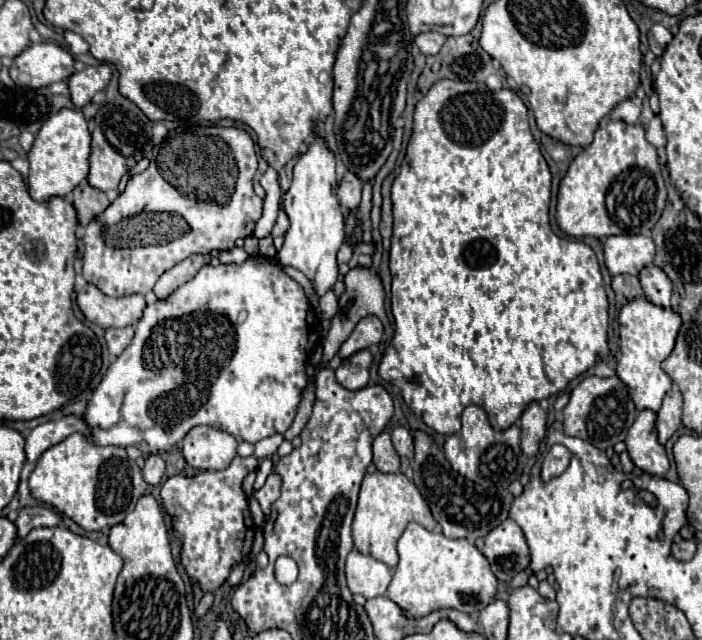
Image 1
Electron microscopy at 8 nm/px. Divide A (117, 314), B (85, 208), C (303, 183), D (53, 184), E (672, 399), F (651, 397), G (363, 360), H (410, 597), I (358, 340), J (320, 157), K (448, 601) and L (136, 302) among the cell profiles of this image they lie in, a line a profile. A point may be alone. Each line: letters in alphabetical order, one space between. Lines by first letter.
A L
B
C J
D
E
F
G
H K
I

